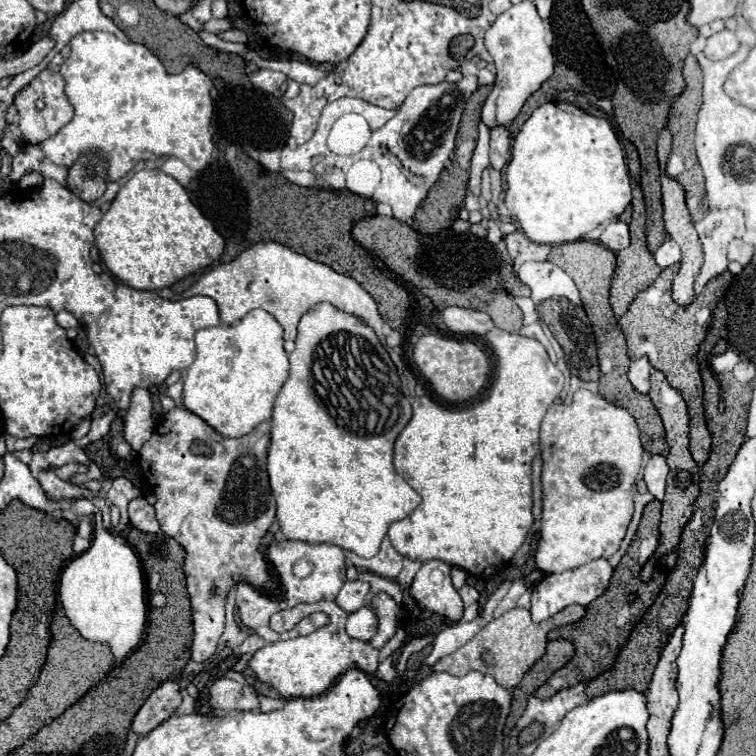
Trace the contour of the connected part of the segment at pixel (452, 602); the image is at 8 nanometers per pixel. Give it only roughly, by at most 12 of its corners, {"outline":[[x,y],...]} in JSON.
{"outline":[[426,561],[410,595],[456,625],[464,603],[446,561]]}

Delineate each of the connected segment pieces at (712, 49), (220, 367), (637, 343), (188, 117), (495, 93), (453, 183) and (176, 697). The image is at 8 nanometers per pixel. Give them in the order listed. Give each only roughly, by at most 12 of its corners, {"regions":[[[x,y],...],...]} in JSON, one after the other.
{"regions":[[[724,31],[708,37],[704,55],[712,61],[730,57],[736,35]],[[264,309],[196,333],[184,407],[224,437],[272,415],[288,379]],[[676,265],[618,323],[630,359],[646,353],[686,399],[698,465],[712,437],[696,353],[732,281],[724,271],[688,307],[670,295]],[[74,35],[70,123],[40,143],[118,181],[138,161],[210,163],[212,81],[144,45]],[[532,1],[486,31],[496,63],[482,121],[510,125],[554,71]],[[444,169],[414,213],[424,235],[448,229],[464,205],[466,169]],[[164,681],[132,721],[144,737],[182,703],[176,681]]]}

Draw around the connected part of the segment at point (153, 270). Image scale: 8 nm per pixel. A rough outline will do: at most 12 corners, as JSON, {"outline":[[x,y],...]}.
{"outline":[[160,169],[134,173],[94,229],[112,275],[160,291],[224,237]]}

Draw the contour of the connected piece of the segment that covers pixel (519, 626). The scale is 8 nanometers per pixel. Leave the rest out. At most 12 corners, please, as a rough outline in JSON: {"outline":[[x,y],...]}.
{"outline":[[582,605],[542,623],[514,607],[432,669],[492,675],[512,689],[544,655],[548,631]]}

